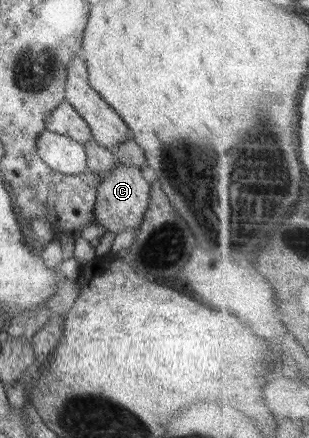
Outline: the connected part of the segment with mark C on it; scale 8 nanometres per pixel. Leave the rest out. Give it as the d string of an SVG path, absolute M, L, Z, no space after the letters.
M118 165L108 171L106 177L96 185L94 199L94 221L106 231L117 234L125 229L137 229L148 206L150 184L141 176L140 170L132 165Z

